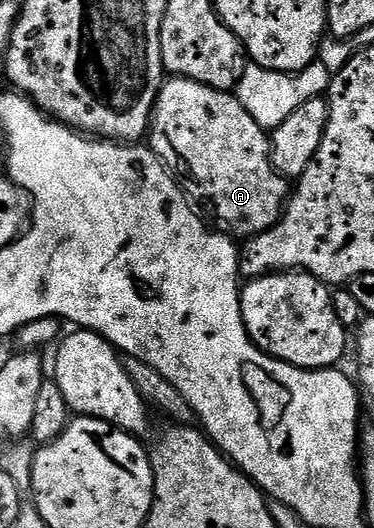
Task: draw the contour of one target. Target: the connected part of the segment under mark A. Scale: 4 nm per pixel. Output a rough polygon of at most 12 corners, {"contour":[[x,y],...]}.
{"contour":[[164,80],[149,147],[218,232],[289,196],[234,92]]}

